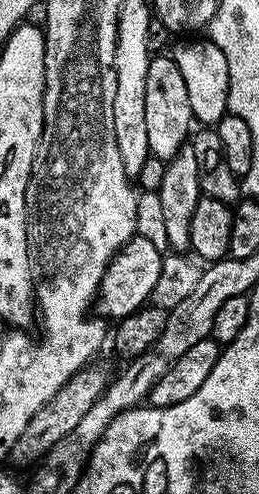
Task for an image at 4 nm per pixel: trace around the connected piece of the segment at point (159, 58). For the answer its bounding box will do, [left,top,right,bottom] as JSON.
[145,53,195,161]

